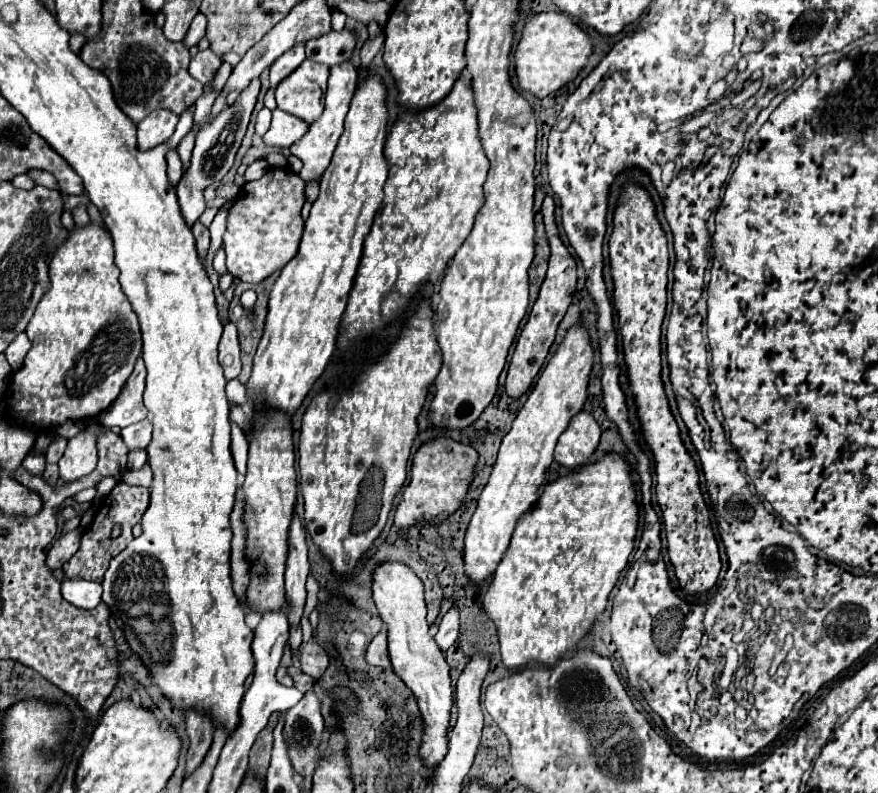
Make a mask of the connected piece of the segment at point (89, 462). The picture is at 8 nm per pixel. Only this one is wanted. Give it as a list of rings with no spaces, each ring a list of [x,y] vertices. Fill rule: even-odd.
[[[80,431],[76,437],[68,439],[66,453],[58,461],[60,479],[64,483],[72,483],[94,471],[98,463],[96,451],[96,435],[92,431]]]

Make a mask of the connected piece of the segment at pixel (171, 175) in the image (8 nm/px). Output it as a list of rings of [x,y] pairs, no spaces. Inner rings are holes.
[[[170,149],[170,153],[168,153],[168,179],[174,187],[182,179],[182,161],[180,161],[176,149]]]

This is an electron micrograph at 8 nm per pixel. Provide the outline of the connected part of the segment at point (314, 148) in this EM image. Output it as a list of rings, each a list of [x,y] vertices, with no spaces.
[[[344,61],[340,65],[334,65],[330,69],[330,77],[328,77],[328,91],[326,91],[326,109],[322,113],[322,117],[318,119],[318,123],[312,123],[308,133],[300,139],[300,143],[294,143],[294,147],[290,147],[290,153],[296,155],[304,167],[300,171],[300,177],[306,181],[306,179],[314,179],[314,175],[322,175],[324,169],[328,167],[330,159],[332,159],[332,153],[336,149],[336,143],[344,131],[344,117],[348,113],[348,105],[354,97],[354,91],[356,91],[356,67],[350,63],[350,61]]]

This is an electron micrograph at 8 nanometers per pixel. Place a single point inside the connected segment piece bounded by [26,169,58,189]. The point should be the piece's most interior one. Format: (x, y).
(44, 178)

